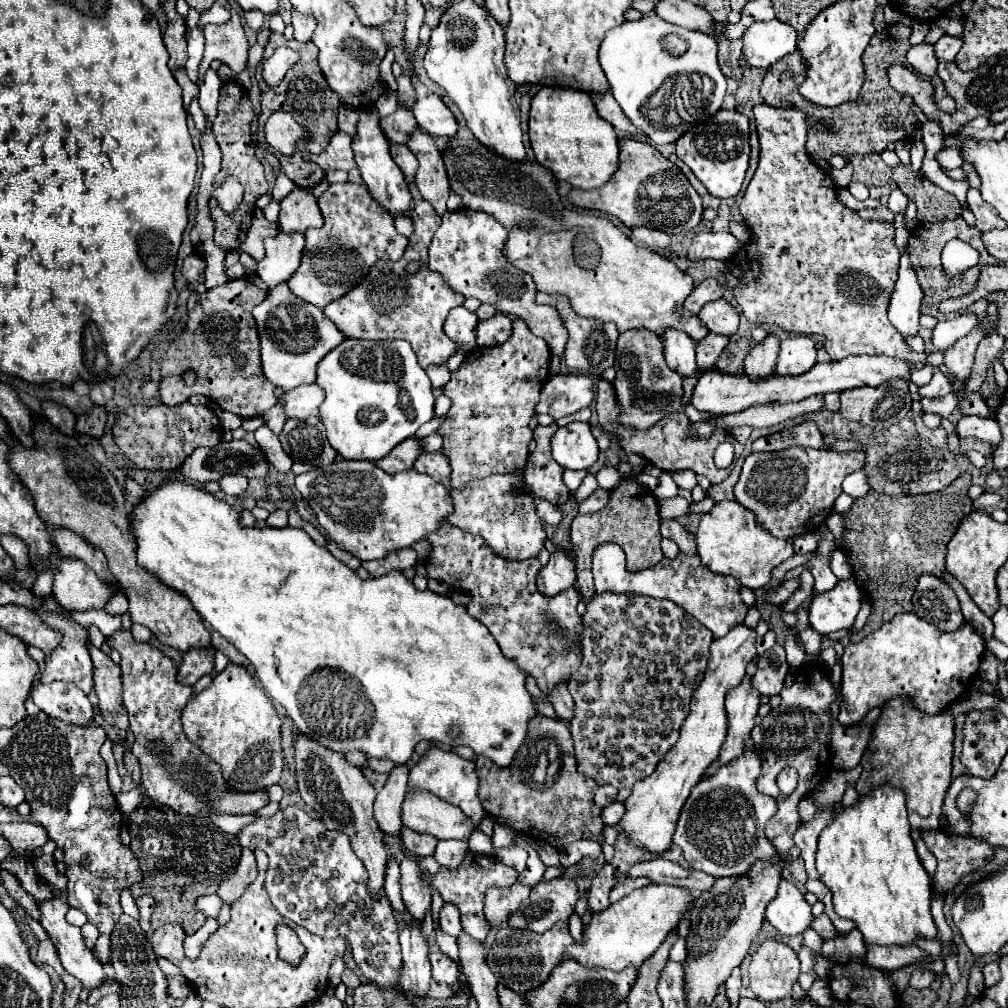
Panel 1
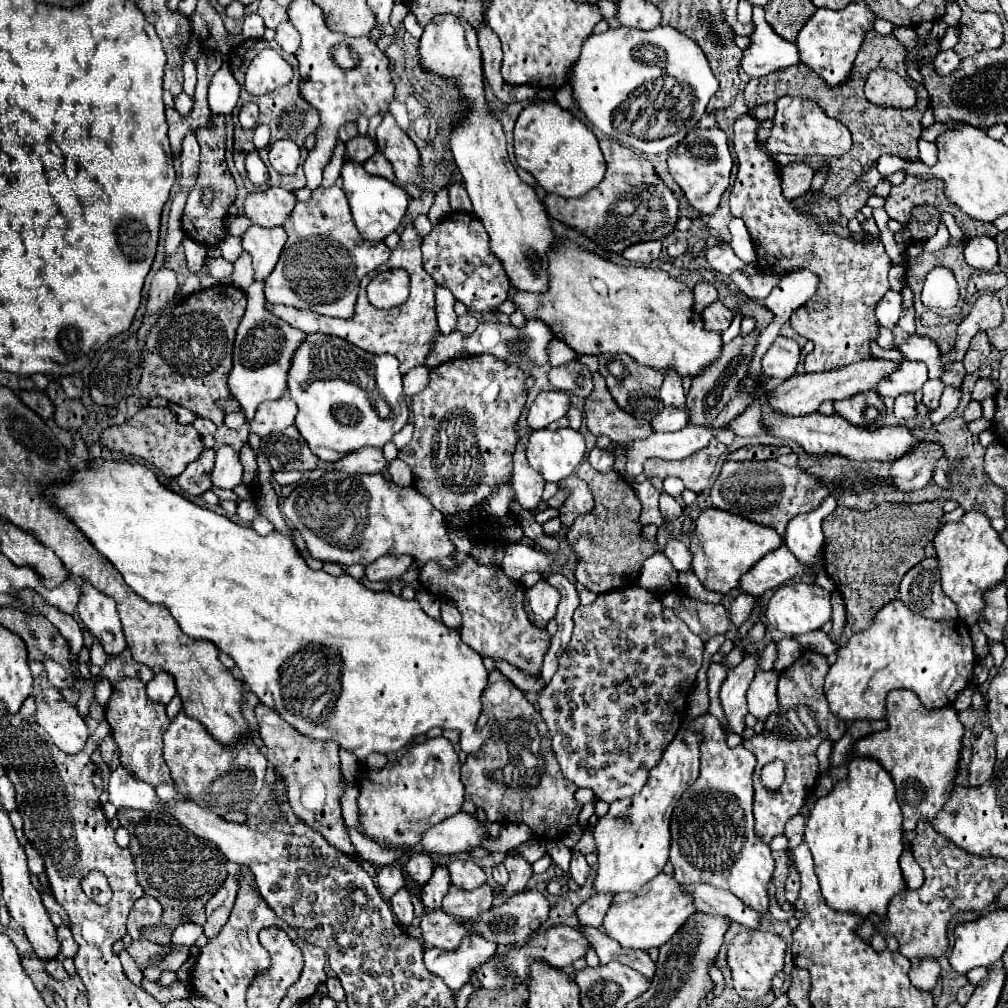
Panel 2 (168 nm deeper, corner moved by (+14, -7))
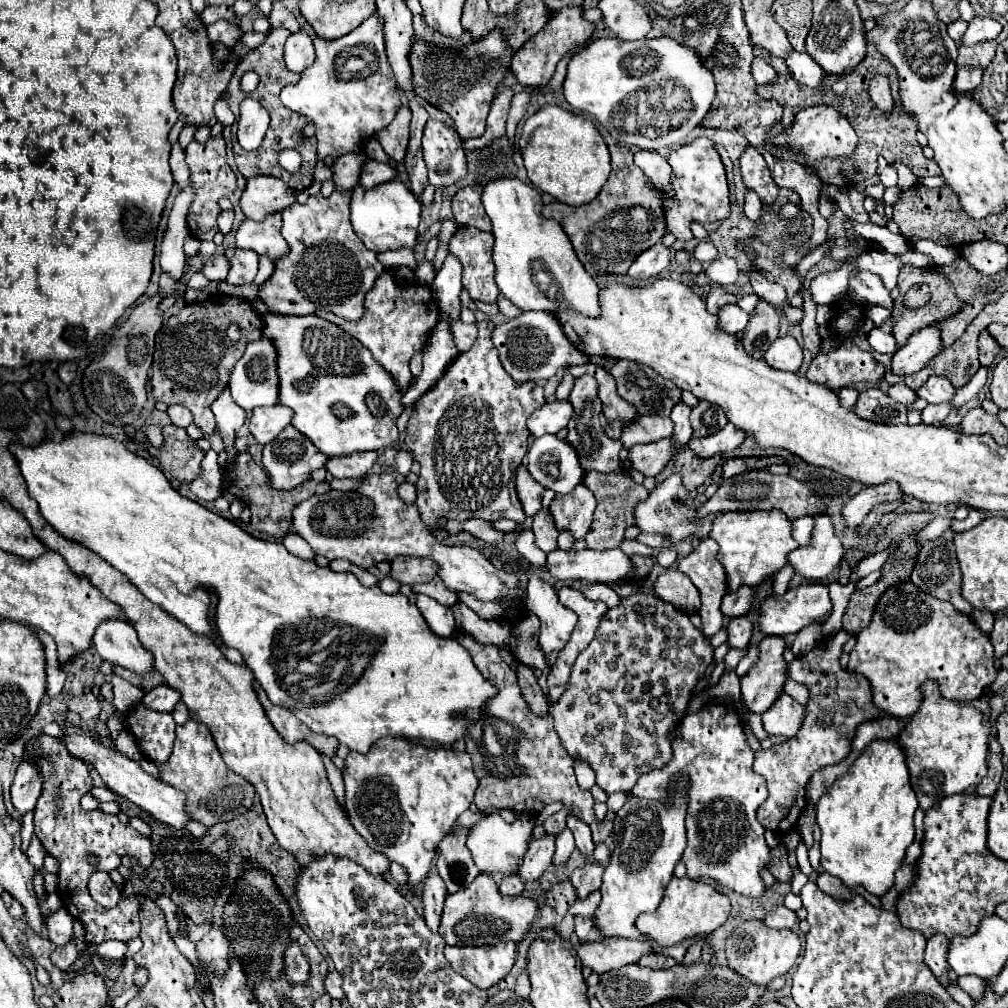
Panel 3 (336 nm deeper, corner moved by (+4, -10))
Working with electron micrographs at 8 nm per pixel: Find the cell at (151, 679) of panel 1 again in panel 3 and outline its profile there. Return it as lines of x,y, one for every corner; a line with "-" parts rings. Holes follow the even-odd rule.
134,704
124,718
124,730
134,736
144,758
154,764
164,764
172,754
176,722
172,714
148,710
144,704

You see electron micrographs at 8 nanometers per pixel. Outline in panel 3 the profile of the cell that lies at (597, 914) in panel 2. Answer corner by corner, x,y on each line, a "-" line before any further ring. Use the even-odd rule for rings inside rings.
576,916
576,918
574,918
574,924
576,924
576,936
578,936
582,942
600,940
600,930
596,930
592,918

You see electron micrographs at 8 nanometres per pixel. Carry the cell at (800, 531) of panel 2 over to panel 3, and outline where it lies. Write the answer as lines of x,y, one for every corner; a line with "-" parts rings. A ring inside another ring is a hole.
802,516
792,524
792,538
800,546
808,546
810,538
812,538
812,530
814,530
814,518
812,516

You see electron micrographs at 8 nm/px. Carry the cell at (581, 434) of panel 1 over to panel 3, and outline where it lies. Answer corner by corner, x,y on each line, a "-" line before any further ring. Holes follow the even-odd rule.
556,434
540,436
534,440
532,448
528,450
526,466
536,482
554,490
556,494
572,492
574,486
578,486
584,478
576,450
572,450
566,440
558,440

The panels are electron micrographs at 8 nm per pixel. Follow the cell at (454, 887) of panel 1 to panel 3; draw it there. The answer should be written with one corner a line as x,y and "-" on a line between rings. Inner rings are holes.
516,944
496,946
450,946
444,948
450,966
472,980
474,986
488,990
500,982
516,962

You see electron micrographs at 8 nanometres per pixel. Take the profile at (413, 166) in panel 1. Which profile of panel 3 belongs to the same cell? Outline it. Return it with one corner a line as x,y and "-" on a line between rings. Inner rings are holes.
366,160
362,166
362,176
360,176
360,184
364,188
374,188
378,184
390,182
396,178
396,170
392,164
384,164
384,162
376,162
376,160

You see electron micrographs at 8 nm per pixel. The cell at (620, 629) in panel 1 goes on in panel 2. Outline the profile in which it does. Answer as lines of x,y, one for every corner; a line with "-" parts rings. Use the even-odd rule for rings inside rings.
638,585
600,593
594,603
580,605
578,611
574,613
574,633
572,633
572,639
570,639
566,651
562,653
562,659
558,663
558,671
554,673
552,681
538,695
540,715
542,715
544,723
548,725
548,733
552,737
554,755
556,755
558,765
560,765
562,773
566,775
566,779
570,779
578,787
592,789
594,797
600,799
600,801
606,801
606,803
612,803
616,799
630,797
630,795
638,793
644,787
646,779
648,779
648,771
660,763
664,749
674,739
674,735
678,733
678,729
680,729
680,725
682,725
682,721
686,717
686,699
690,697
690,687
694,687
696,675
698,675
698,671
702,667
702,655
704,655
702,639
698,639
698,635
694,635
686,627
686,623
682,623
682,619
678,619
674,615
674,611
666,609
660,603
658,595
646,591
646,589
638,587

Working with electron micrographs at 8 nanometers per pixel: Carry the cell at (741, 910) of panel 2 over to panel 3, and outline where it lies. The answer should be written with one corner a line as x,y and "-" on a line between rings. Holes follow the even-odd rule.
778,906
778,908
772,908
766,918
764,918
764,924
768,928
794,928
798,916
796,912
788,910
786,906

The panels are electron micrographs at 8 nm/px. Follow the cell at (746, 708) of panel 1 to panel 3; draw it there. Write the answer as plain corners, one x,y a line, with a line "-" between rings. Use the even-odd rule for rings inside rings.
766,636
760,642
760,656
756,666
740,678
742,702
752,714
764,714
780,694
788,672
782,658
786,644
784,638

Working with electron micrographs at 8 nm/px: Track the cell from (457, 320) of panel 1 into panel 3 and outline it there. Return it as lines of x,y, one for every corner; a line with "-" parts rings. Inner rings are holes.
446,256
440,272
436,274
436,278
432,282
432,292
438,300
440,312
450,322
460,320
460,310
462,310
462,302
460,302
462,282
460,282
460,276
462,276
460,262
452,256

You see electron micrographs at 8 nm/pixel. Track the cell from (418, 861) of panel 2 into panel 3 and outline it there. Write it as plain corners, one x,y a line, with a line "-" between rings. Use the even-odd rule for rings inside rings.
432,874
426,878
424,882
424,890
422,890
422,904
424,904
424,920
428,924
428,928
432,932
438,930
440,924
440,914
442,914
442,906
444,906
444,898
446,898
446,886
444,880
438,874

